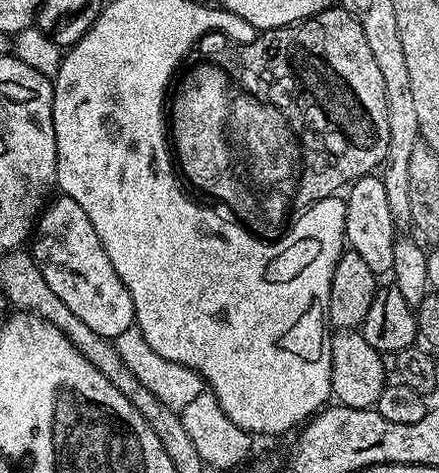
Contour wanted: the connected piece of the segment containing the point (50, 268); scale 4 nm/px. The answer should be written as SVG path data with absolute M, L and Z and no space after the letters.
M60 194L57 197L41 211L34 225L30 255L46 286L50 286L50 290L54 290L54 294L66 302L66 307L76 317L82 318L82 322L86 322L94 334L115 338L136 322L130 290L126 290L122 278L118 278L118 270L110 266L110 258L106 258L106 250L102 250L98 233L94 226L90 226L90 218L86 218L82 206L78 206L78 202L69 196Z

